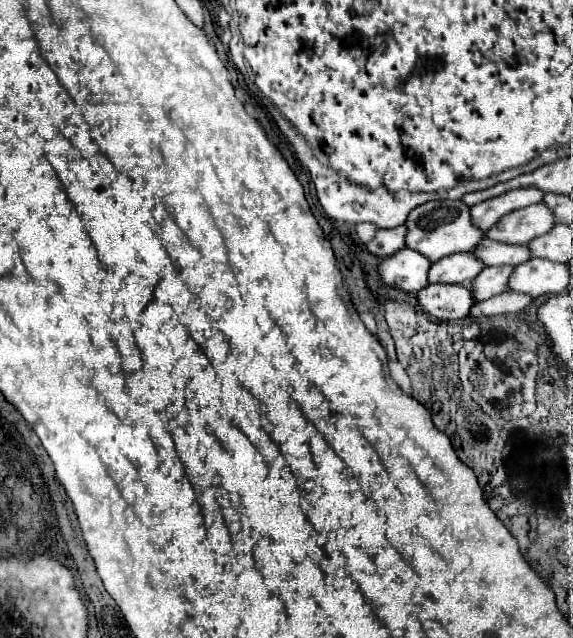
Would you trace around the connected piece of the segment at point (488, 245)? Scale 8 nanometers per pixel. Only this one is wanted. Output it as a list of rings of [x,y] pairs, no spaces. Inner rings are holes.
[[[483,239],[475,251],[475,255],[485,265],[521,265],[531,259],[531,251],[527,245],[509,245],[497,243],[493,239]]]

